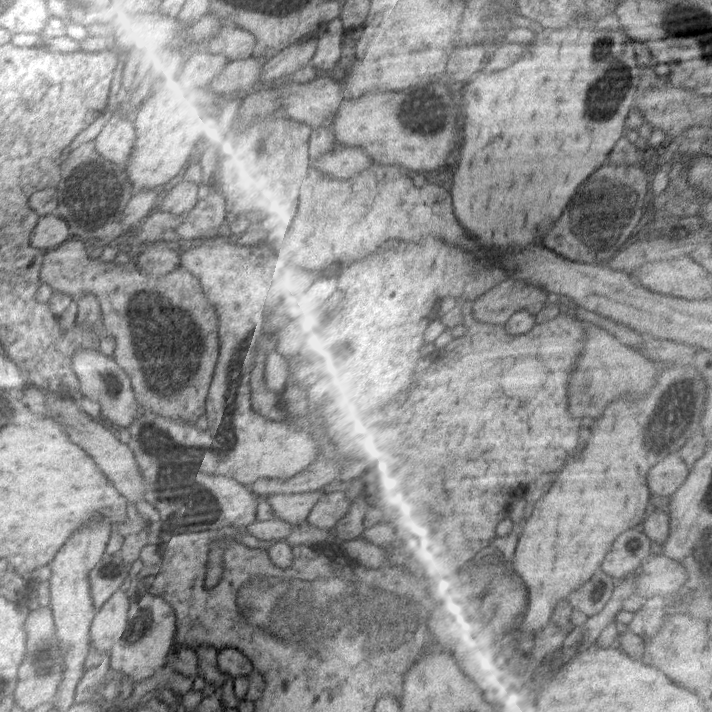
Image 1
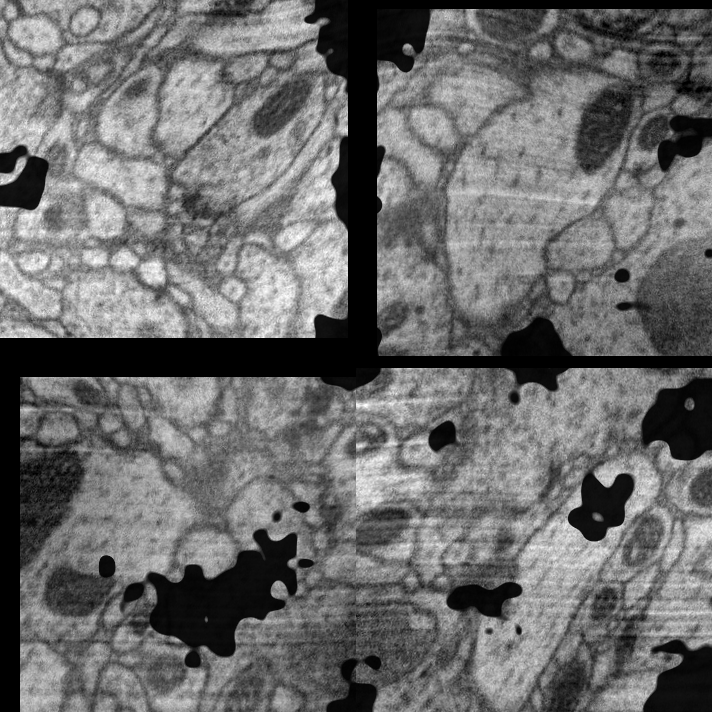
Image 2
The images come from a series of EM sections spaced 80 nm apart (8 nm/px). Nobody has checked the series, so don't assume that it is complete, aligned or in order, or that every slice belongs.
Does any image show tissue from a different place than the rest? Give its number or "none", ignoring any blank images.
none

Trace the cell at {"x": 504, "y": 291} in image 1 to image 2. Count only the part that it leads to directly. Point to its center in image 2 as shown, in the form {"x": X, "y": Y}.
{"x": 587, "y": 244}

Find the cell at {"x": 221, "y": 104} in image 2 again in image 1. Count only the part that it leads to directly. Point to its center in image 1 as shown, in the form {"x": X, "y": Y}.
{"x": 169, "y": 121}

